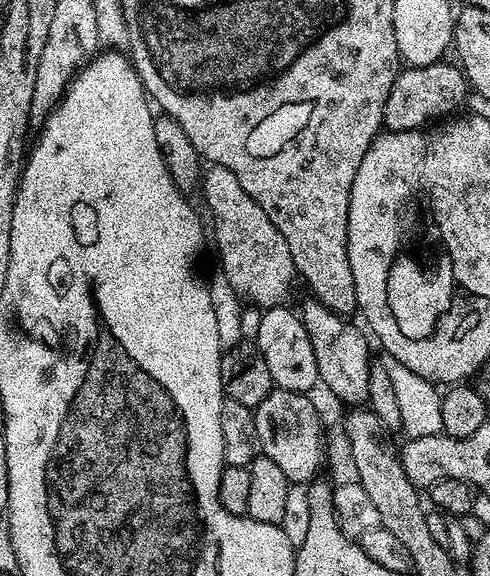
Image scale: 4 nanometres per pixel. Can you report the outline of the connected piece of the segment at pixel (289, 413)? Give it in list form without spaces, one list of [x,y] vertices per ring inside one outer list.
[[[272,388],[265,399],[255,406],[255,439],[262,456],[273,459],[288,481],[307,485],[320,476],[323,461],[323,425],[312,398],[306,393]]]

